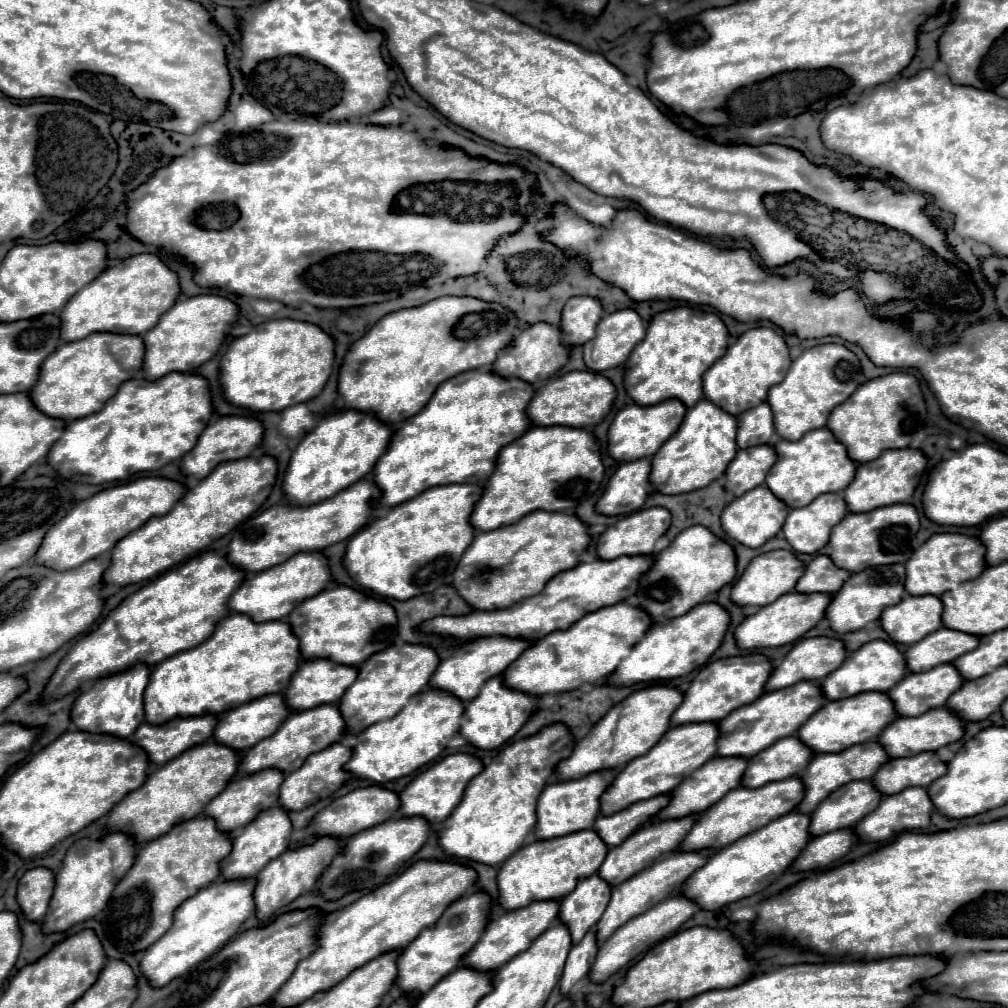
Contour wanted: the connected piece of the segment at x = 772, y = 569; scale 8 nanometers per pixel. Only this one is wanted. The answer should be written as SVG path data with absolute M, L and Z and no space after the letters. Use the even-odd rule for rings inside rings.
M778 549L778 551L758 555L752 559L752 563L742 573L742 577L736 581L732 589L732 601L736 601L738 605L760 605L760 607L774 603L780 595L794 591L804 571L806 571L806 565L788 549Z

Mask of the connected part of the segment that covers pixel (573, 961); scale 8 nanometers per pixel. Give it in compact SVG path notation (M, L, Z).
M596 927L592 931L588 931L588 935L570 949L566 967L564 967L564 975L560 979L560 991L566 995L580 979L584 979L596 959L596 951L598 951L598 941L596 941Z

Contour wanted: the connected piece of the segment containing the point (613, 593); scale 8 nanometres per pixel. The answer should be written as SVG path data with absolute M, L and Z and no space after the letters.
M622 555L620 559L604 561L596 559L592 563L580 563L574 569L558 573L548 581L542 593L524 599L516 607L508 607L504 611L474 611L466 617L440 617L424 623L424 631L454 635L460 639L472 637L488 637L488 635L506 635L506 637L524 637L530 641L542 639L552 631L564 631L572 623L580 621L584 615L598 611L602 607L610 607L620 603L622 599L634 595L640 585L640 577L650 571L654 563L652 555Z

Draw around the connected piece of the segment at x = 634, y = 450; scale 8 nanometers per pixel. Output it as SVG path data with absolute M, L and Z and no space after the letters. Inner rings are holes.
M666 399L658 405L642 407L628 405L620 409L608 429L608 451L616 461L636 461L642 457L652 457L656 451L678 431L686 415L686 405L678 399Z

